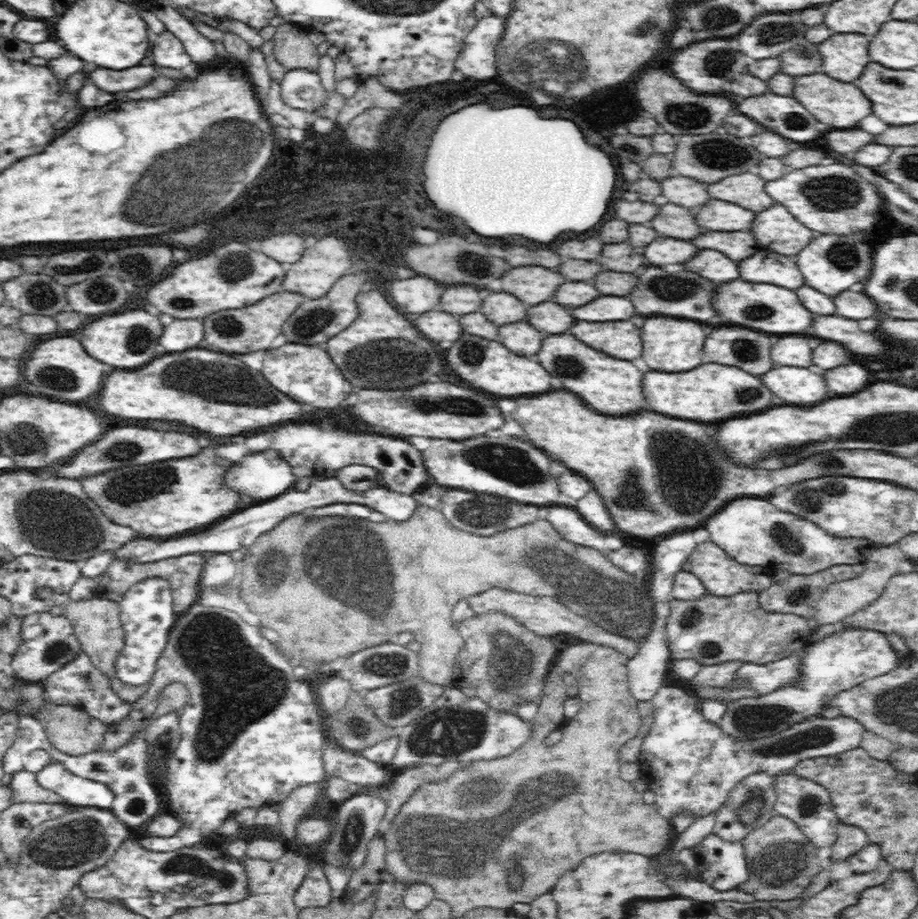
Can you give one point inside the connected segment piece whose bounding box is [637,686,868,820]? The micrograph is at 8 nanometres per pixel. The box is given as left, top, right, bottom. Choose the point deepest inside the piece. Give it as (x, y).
(690, 765)

